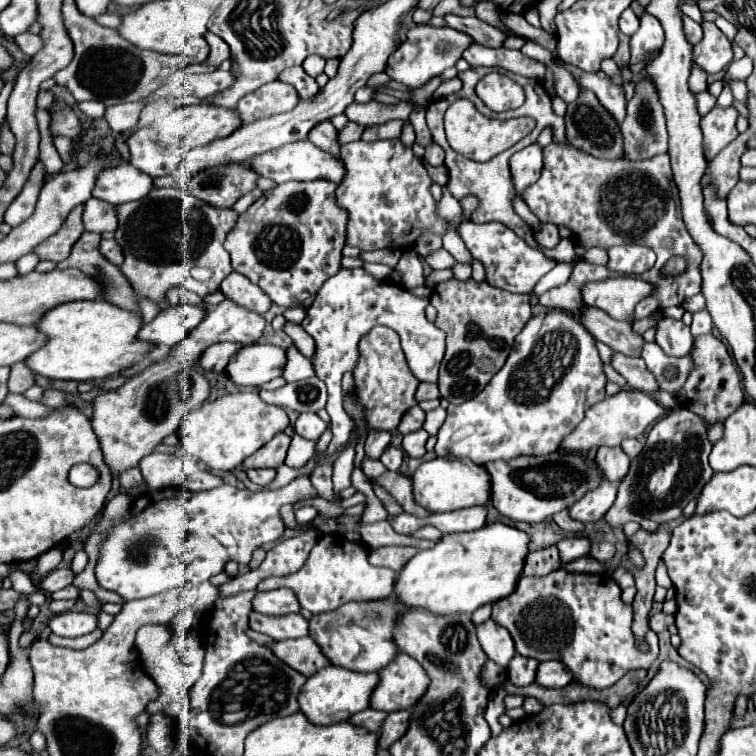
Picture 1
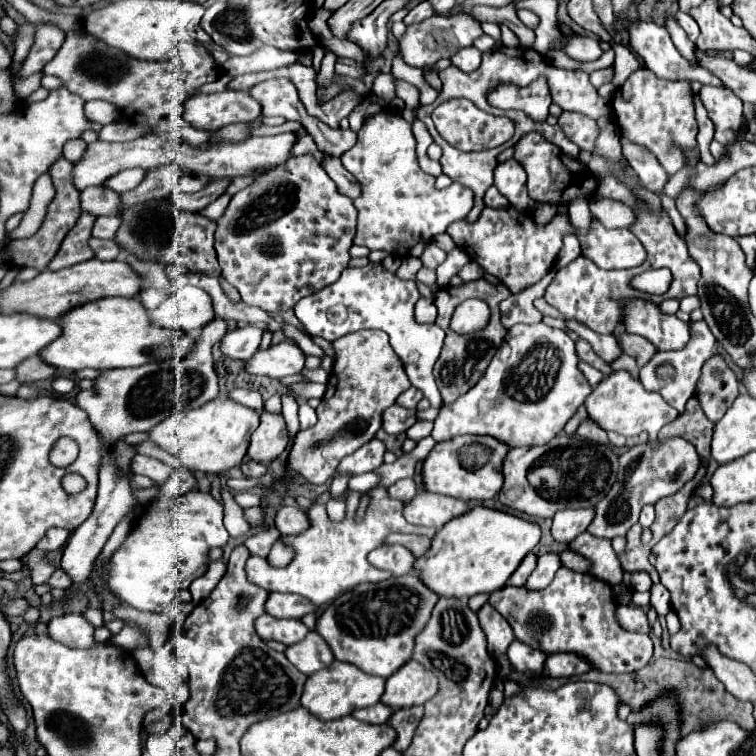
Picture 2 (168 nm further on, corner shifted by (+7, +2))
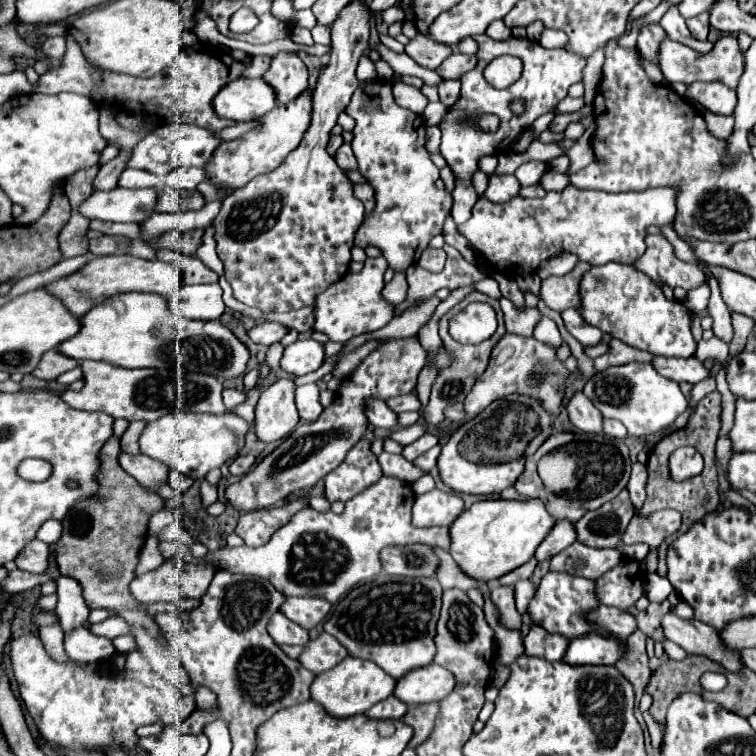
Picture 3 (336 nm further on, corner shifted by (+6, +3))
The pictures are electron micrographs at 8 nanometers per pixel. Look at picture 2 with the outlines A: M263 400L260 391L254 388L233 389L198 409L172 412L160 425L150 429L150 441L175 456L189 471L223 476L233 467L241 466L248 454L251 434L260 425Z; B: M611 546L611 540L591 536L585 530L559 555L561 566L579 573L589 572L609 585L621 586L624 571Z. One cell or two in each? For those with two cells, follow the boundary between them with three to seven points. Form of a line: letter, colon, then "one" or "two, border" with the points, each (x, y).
A: two, border (226, 395), (240, 404), (255, 408), (259, 412)
B: two, border (568, 547), (579, 552), (590, 562), (589, 571)

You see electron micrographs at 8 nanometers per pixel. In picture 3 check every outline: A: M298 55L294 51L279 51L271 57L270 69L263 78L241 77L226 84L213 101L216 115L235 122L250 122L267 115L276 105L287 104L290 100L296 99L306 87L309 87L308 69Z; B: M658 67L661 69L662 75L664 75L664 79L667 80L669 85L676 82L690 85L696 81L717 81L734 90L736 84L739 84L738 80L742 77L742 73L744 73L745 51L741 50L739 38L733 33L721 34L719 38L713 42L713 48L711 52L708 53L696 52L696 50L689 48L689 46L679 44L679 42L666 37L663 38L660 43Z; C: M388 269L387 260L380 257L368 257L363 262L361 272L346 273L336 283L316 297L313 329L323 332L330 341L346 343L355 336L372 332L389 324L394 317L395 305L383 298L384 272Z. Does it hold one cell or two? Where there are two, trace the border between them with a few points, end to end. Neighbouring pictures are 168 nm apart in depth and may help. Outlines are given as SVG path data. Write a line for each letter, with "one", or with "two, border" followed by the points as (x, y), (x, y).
A: two, border (262, 78), (273, 87), (277, 104)
B: one
C: one

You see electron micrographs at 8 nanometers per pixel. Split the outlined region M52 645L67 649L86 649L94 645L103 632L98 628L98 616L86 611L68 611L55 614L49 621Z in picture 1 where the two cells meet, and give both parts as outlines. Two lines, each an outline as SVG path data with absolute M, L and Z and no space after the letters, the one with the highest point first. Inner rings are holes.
M68 611L55 614L49 621L49 628L59 637L75 638L92 633L98 628L98 616L86 611Z
M97 628L92 633L75 638L59 637L59 635L52 633L49 640L52 645L57 645L57 647L79 650L94 645L101 637L103 637L103 632L100 628Z

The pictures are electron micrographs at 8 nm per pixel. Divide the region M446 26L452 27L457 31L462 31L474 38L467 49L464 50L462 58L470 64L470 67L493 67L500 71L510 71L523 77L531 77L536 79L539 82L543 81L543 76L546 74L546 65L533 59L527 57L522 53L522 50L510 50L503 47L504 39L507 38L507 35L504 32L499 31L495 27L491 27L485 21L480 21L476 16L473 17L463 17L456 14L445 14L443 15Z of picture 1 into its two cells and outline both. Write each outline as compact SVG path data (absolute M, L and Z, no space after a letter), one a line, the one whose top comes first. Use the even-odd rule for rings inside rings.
M456 14L443 15L446 26L452 27L457 31L462 31L474 38L474 42L486 47L502 47L507 35L495 27L491 27L485 21L480 21L476 16L463 17Z
M472 42L464 50L462 58L470 64L470 67L493 67L500 71L510 71L523 77L531 77L539 82L543 81L546 74L546 65L527 57L522 50L510 50L507 48L486 47L480 43Z

